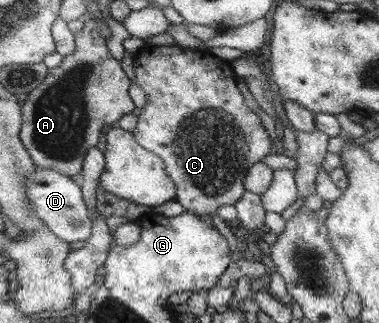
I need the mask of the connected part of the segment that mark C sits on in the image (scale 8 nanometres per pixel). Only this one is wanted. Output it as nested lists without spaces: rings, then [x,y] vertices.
[[[150,44],[135,53],[133,64],[135,86],[144,91],[147,101],[132,135],[142,146],[164,160],[168,175],[176,183],[175,200],[196,217],[203,214],[213,216],[217,208],[239,202],[246,191],[244,179],[249,168],[270,154],[272,138],[265,128],[265,117],[253,106],[245,106],[231,63],[215,58],[209,50]]]

